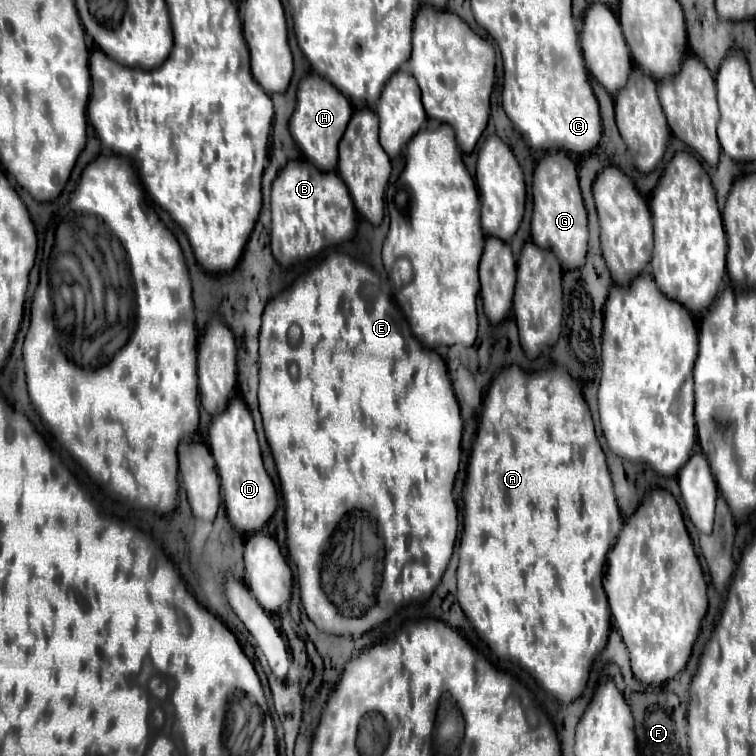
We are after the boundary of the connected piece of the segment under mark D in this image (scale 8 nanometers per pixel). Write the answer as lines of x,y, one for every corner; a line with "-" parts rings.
232,396
226,408
212,418
207,445
214,456
214,462
222,480
224,506
226,506
226,514
230,522
240,532
262,530
266,522
270,520
270,516
274,514
278,498
276,498
274,484
262,464
260,444
258,444
258,436
254,430
250,408
240,396

